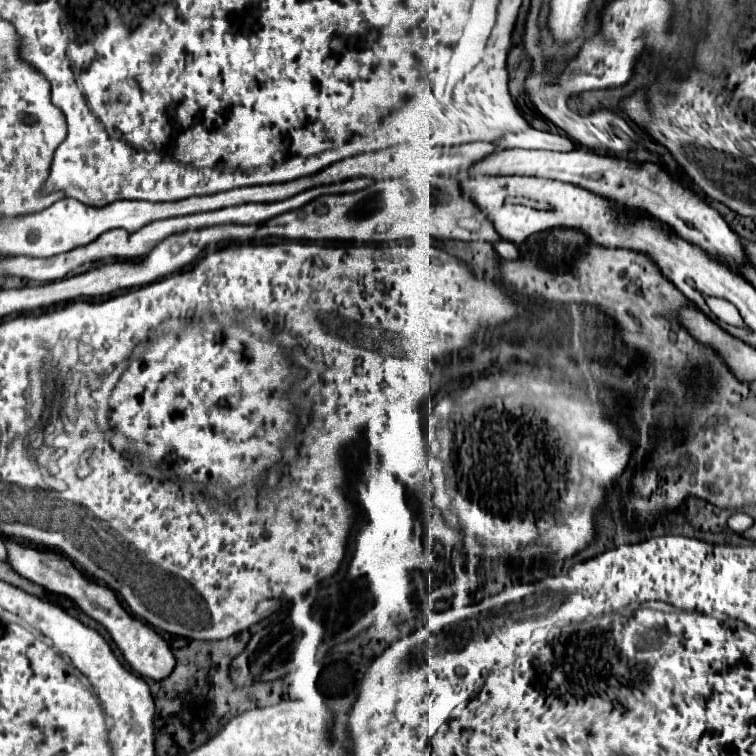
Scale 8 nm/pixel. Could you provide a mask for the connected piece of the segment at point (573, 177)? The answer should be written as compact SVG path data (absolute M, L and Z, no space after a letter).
M577 148L573 152L551 152L551 150L503 150L487 156L485 160L473 164L467 170L469 176L505 176L505 174L525 174L525 176L541 176L553 178L569 184L577 184L587 188L603 198L625 204L635 210L643 210L653 218L669 224L679 236L689 240L691 244L701 246L713 258L725 262L735 274L739 274L739 266L749 264L745 258L743 246L739 244L737 234L727 226L727 222L719 216L715 208L711 208L701 196L697 196L691 188L685 186L683 180L677 180L673 174L661 170L653 163L635 164L617 156L597 154L585 148Z

